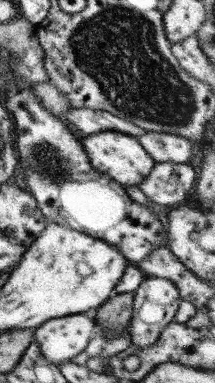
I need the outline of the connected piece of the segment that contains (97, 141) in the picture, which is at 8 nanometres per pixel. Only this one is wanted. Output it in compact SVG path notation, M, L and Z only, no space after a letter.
M101 131L81 137L81 146L89 158L89 164L95 170L101 170L103 174L125 186L137 186L137 183L147 176L151 167L155 165L153 158L141 148L135 137L125 133L113 131Z

